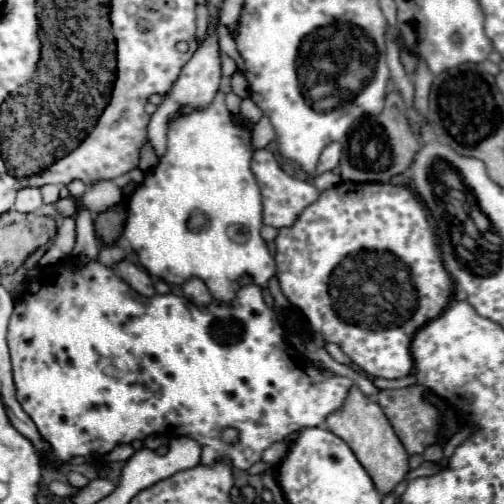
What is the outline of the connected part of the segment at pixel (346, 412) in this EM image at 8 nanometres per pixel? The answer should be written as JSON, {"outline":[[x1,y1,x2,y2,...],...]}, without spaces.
{"outline":[[358,391,358,395,352,395,346,399,344,407,336,413,332,413,328,419,326,419,326,427,338,435,340,439,344,439,350,449,354,451,356,459,362,463,362,467,368,471,368,475,372,477,376,489,386,495,390,493,400,481,404,481,404,477,408,475,410,471,410,465,408,465,408,453,404,449,404,445,400,443,400,439,396,437,390,421,386,419,384,411,380,409,378,403,370,401,366,395,362,395]]}

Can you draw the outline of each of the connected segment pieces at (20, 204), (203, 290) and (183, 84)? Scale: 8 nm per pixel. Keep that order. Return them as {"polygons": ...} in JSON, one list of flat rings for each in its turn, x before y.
{"polygons":[[[26,187,26,189,20,189,18,191,18,197,16,197,16,203,14,203,14,209,20,211,20,213,34,213,42,207,42,193,40,189,34,189,34,187]],[[192,277,192,279,184,281,182,291,184,291,186,299,190,299,192,303,196,303,200,307,204,307,204,305,208,305,212,301,212,295,208,293,208,287,198,277]],[[214,17,210,19,210,25,208,25,208,35,200,41,196,53,192,55,192,59,184,65,178,81,174,83,174,87,170,89,170,93,166,93,164,101,158,105,156,113,150,117,150,123,148,123,148,141,154,145,156,149,156,155,164,155,166,153,166,131,168,131,168,123,174,115,178,115,180,111,186,113,186,111,194,111,194,109,202,109,206,105,212,103,218,87,220,87,220,57,222,57,222,51,220,51,220,45,218,45,218,25,220,25,220,17]]]}

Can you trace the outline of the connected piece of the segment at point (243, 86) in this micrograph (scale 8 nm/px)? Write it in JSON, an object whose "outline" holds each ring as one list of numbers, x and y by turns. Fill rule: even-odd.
{"outline":[[234,73,234,75,232,75,232,91,234,91,238,97,242,97,242,99,250,95,248,83,246,83,246,79,244,79,242,73]]}

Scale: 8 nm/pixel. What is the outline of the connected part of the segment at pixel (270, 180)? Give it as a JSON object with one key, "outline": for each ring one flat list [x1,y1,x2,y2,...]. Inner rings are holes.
{"outline":[[258,149,252,155,252,173,256,177,256,183,260,185,260,193,262,193,262,217,264,217,264,225,272,225,276,229,280,227,290,227,296,217,320,197,320,189,316,189,310,181,302,181,298,177,286,175,280,165,276,163,274,155,266,149]]}

